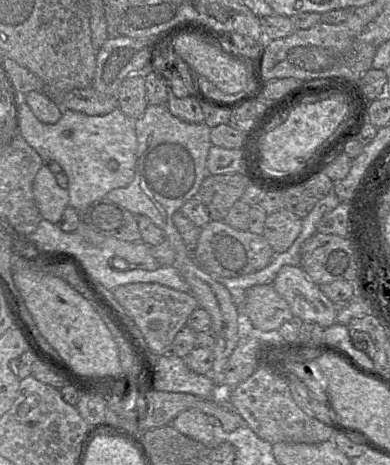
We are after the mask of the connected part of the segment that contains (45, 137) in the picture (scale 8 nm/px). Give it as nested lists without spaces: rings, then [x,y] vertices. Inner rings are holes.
[[[22,101],[20,106],[20,135],[43,161],[57,162],[68,178],[69,206],[77,211],[85,210],[94,201],[104,198],[113,189],[130,184],[134,178],[137,160],[136,120],[116,108],[105,115],[90,116],[72,110],[62,110],[61,118],[54,124],[41,123]]]

